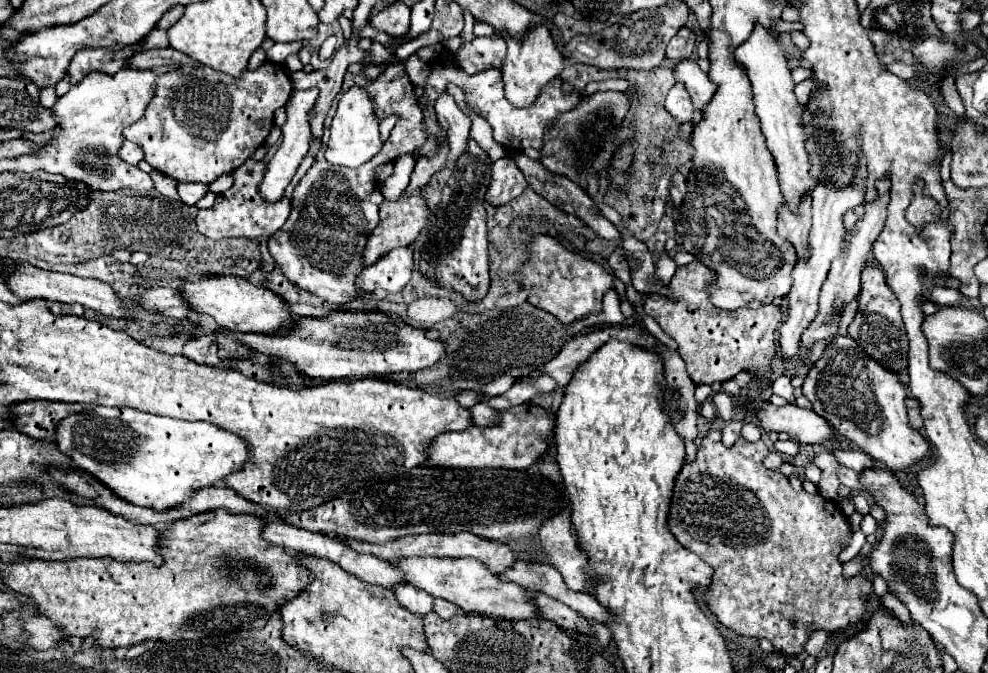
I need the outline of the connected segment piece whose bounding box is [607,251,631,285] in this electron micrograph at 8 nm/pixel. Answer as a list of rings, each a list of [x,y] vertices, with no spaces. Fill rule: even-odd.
[[[615,251],[607,261],[617,278],[623,281],[625,285],[631,285],[631,277],[630,274],[628,274],[630,273],[629,267],[621,254]]]

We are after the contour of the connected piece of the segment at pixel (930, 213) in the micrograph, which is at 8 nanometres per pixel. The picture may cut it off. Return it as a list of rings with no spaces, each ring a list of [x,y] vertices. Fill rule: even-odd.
[[[919,182],[919,184],[915,186],[915,198],[913,198],[911,206],[907,208],[907,220],[917,228],[917,232],[921,232],[923,226],[925,226],[925,222],[935,220],[937,214],[939,214],[937,204],[935,204],[931,198],[923,196],[923,192],[921,192],[921,182]]]

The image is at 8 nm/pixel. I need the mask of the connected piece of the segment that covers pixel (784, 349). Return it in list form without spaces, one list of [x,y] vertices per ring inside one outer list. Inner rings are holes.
[[[815,186],[815,190],[811,192],[813,198],[813,226],[811,226],[811,234],[809,234],[809,246],[807,258],[797,260],[795,268],[793,268],[793,288],[787,294],[789,300],[789,316],[787,322],[779,328],[779,344],[781,344],[781,356],[783,360],[793,358],[799,352],[799,338],[801,332],[813,322],[815,314],[817,314],[817,298],[821,292],[821,286],[827,278],[831,260],[837,258],[843,252],[845,246],[845,234],[847,228],[843,224],[843,216],[847,210],[859,206],[863,202],[863,188],[827,188],[827,186]]]

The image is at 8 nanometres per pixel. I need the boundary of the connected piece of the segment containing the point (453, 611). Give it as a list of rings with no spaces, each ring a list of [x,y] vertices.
[[[439,598],[439,604],[435,604],[435,612],[437,612],[443,620],[451,620],[453,616],[459,614],[459,606],[455,606],[455,604],[449,602],[449,600]]]

